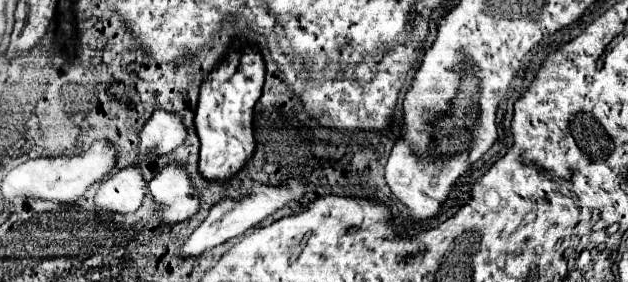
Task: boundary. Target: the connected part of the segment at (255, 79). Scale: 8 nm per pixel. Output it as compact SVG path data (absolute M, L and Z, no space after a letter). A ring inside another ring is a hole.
M255 47L231 49L225 61L207 75L195 113L195 129L201 141L199 173L205 179L233 179L255 153L257 143L253 137L253 107L261 97L263 79L265 65L259 49Z

